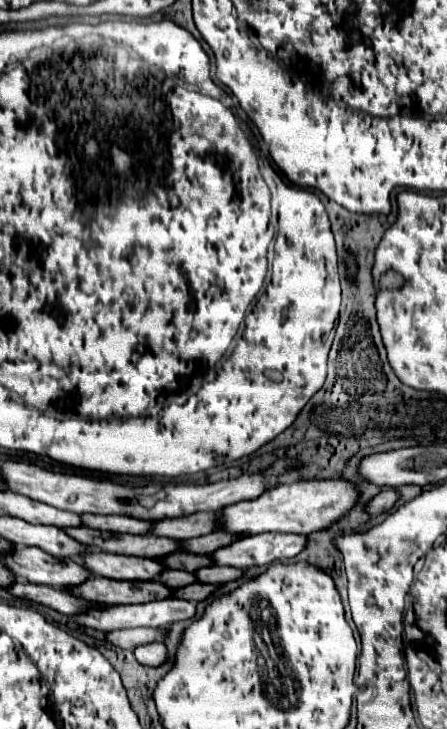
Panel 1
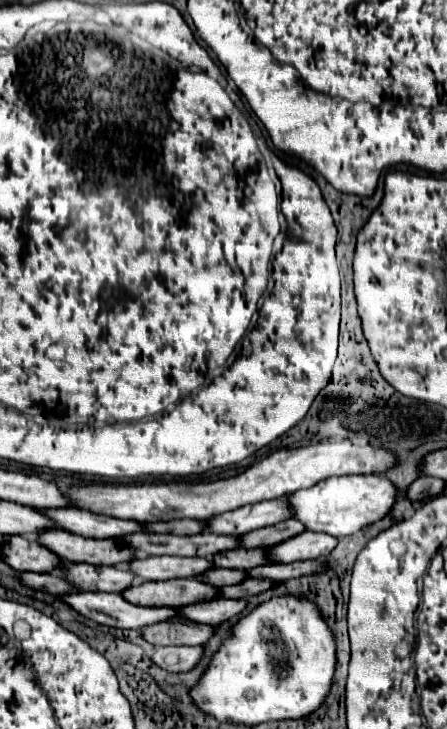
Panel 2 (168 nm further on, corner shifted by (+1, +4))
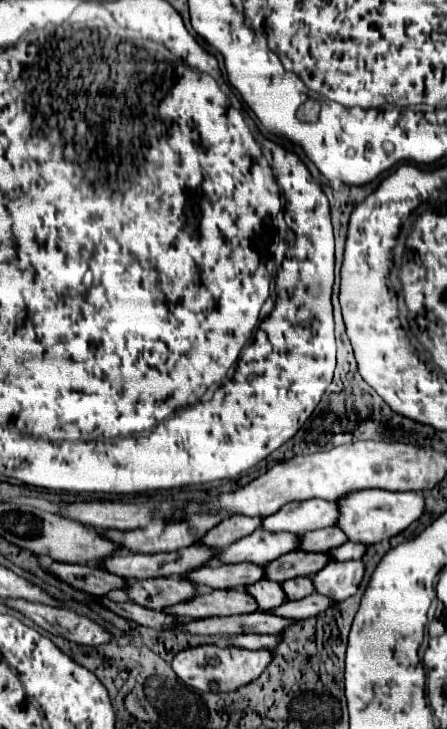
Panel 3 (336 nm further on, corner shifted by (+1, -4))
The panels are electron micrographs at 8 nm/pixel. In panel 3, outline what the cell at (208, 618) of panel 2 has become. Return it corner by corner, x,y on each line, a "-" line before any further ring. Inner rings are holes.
309,594
301,600
295,600
295,602
285,602
273,610
267,610
267,614
271,616
279,616
279,618
289,618
289,620
295,620
295,618
309,618
313,614
319,614
321,610
325,610
329,606
329,598
325,596
319,596
319,594

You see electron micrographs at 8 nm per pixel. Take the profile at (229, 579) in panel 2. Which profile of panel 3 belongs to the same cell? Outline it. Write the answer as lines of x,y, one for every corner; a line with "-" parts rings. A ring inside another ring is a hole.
261,580
261,582
255,582
253,586
245,586
245,592
253,594
253,598
257,600
261,610
275,608
287,600
281,590
281,584
269,582
269,580

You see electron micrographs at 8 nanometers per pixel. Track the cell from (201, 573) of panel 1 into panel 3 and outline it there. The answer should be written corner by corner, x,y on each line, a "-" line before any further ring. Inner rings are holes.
361,560
347,562
329,562
319,574
311,574
315,594
327,596
331,600
345,600
357,592
357,586
363,578
365,566

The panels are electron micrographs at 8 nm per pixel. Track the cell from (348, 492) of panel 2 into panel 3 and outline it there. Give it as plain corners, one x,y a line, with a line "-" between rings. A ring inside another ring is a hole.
357,490
349,498
339,498
341,518
337,518
337,528
349,534
351,542
375,544
403,532
413,520
423,514
423,496
419,492
387,492
387,490

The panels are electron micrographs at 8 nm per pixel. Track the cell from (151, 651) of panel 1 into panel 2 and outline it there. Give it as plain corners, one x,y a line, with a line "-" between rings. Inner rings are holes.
169,646
159,648
151,660
167,672
187,672
193,670
203,656
203,646

